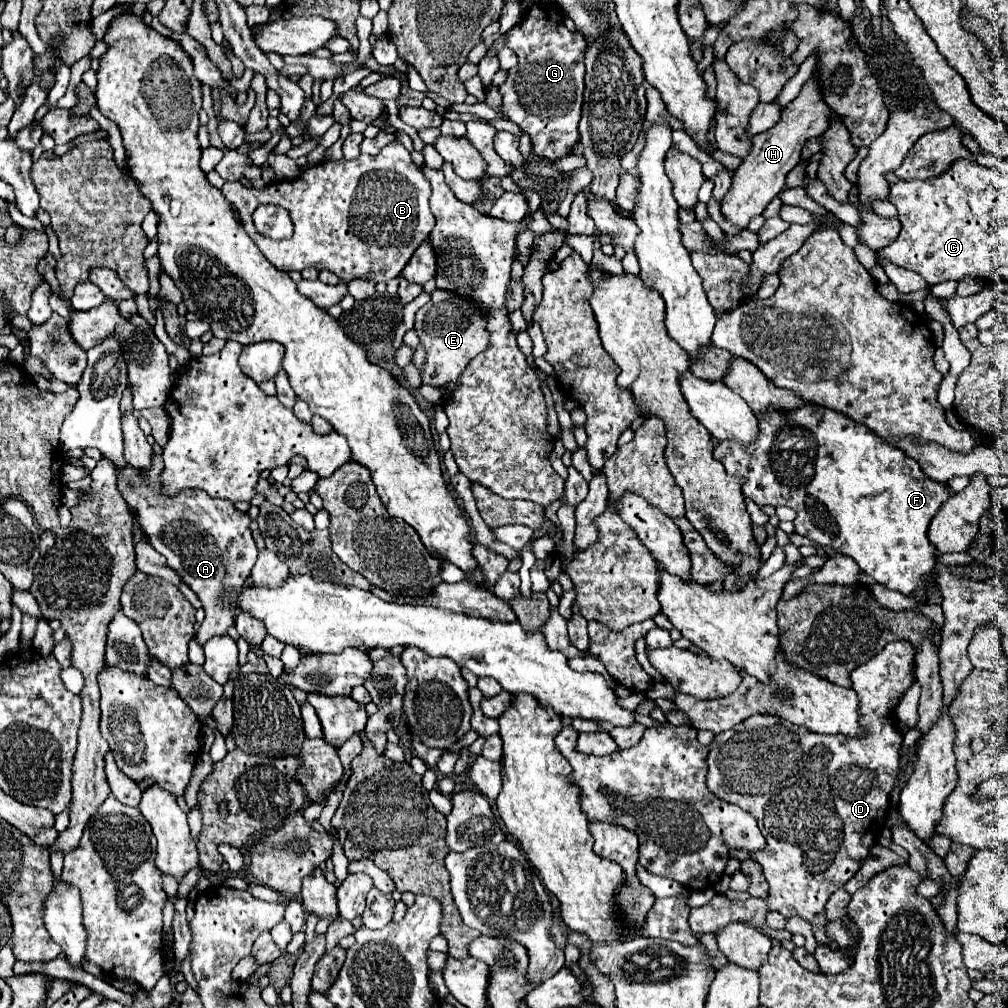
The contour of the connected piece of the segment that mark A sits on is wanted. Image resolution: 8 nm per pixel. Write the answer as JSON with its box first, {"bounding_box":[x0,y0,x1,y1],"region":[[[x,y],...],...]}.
{"bounding_box":[118,466,258,646],"region":[[[132,466],[118,476],[118,488],[124,500],[138,512],[150,544],[166,556],[168,566],[182,576],[204,604],[206,618],[196,632],[196,642],[204,646],[212,636],[226,636],[236,618],[236,594],[246,584],[258,556],[250,530],[250,514],[236,510],[230,500],[210,498],[196,488],[178,492],[176,496],[164,496],[154,486],[144,486],[142,478],[134,480],[130,488],[128,482],[132,476],[138,476]]]}

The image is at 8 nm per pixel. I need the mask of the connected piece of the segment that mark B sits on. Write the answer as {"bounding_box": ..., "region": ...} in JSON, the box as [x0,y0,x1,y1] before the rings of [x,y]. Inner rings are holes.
{"bounding_box":[222,140,434,284],"region":[[[398,140],[390,142],[376,156],[360,154],[354,160],[318,162],[296,180],[280,180],[264,188],[226,182],[222,194],[238,212],[248,236],[276,268],[284,272],[302,272],[310,266],[330,270],[346,284],[354,278],[366,278],[370,282],[398,278],[410,256],[434,228],[434,216],[428,204],[430,182]],[[260,204],[286,208],[294,222],[294,236],[274,242],[258,233],[252,214]]]}

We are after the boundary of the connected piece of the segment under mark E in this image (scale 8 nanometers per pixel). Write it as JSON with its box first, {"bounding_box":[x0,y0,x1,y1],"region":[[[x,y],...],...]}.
{"bounding_box":[416,290,490,386],"region":[[[434,290],[428,304],[424,304],[416,314],[416,334],[426,348],[426,364],[422,372],[422,384],[444,386],[456,382],[464,368],[474,356],[490,346],[490,332],[486,330],[488,318],[486,308],[466,300],[464,296],[450,290]]]}

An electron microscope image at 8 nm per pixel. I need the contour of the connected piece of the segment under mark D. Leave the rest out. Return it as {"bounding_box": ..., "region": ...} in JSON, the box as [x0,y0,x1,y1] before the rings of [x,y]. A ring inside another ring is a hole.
{"bounding_box":[690,640,914,948],"region":[[[904,640],[888,644],[874,660],[862,664],[862,668],[856,668],[852,678],[852,688],[856,690],[860,698],[860,712],[862,712],[862,724],[872,726],[868,730],[866,738],[848,738],[838,734],[816,734],[806,730],[804,726],[796,726],[788,720],[782,720],[780,716],[772,714],[756,714],[740,722],[736,728],[730,728],[722,734],[716,734],[710,742],[708,752],[708,778],[706,784],[710,792],[714,792],[718,798],[722,798],[728,804],[740,806],[748,814],[752,814],[758,824],[764,830],[766,848],[756,854],[748,854],[742,850],[730,852],[730,858],[738,860],[756,860],[760,866],[764,866],[766,880],[770,884],[770,896],[768,898],[750,897],[746,901],[728,900],[725,894],[716,893],[714,898],[700,908],[692,908],[690,912],[690,928],[694,936],[702,934],[718,934],[724,926],[730,923],[741,922],[756,926],[763,934],[779,942],[790,940],[792,934],[780,933],[766,926],[764,918],[768,910],[778,910],[786,918],[798,914],[806,918],[812,924],[814,936],[820,944],[828,944],[832,948],[838,948],[834,942],[826,938],[826,914],[824,906],[832,892],[842,888],[854,872],[858,872],[862,860],[866,858],[870,846],[878,840],[880,828],[884,824],[886,812],[890,808],[890,792],[892,792],[899,770],[899,752],[903,742],[903,736],[897,731],[894,704],[902,698],[904,690],[912,684],[912,666],[914,666],[914,648],[912,644],[906,644]]]}

